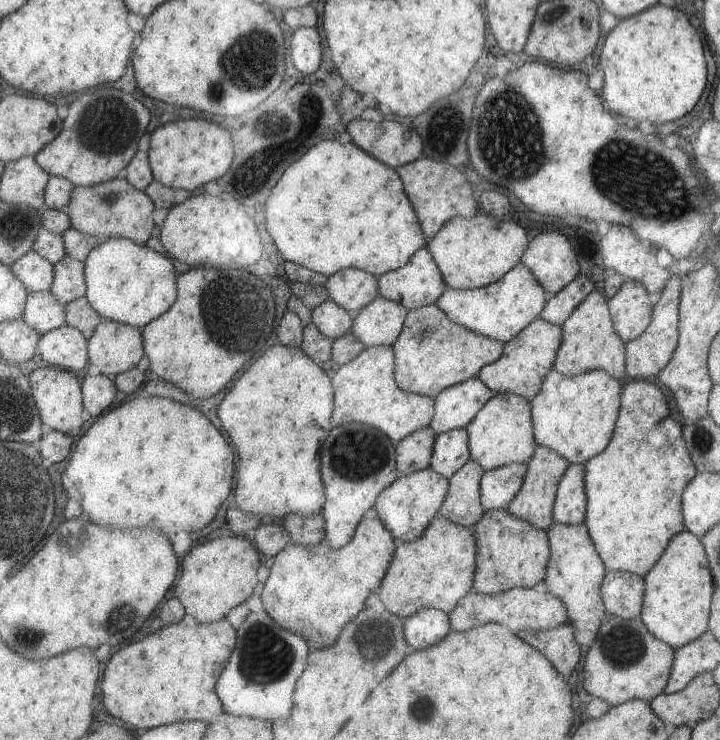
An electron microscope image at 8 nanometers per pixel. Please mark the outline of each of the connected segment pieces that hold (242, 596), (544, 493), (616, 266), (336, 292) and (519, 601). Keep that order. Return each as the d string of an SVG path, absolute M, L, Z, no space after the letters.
M234 535L199 542L182 560L182 575L175 586L175 596L185 605L186 612L200 623L220 621L237 606L247 602L257 584L257 570L267 561L249 536Z
M537 445L532 457L526 464L526 473L524 474L523 484L519 492L511 499L506 510L513 516L524 520L534 526L536 529L546 528L554 522L552 519L552 508L558 482L562 479L565 469L569 463L565 458L559 456L553 449Z
M611 226L607 233L600 238L600 255L605 269L613 269L625 279L636 280L649 292L661 292L667 279L673 274L667 267L661 268L655 261L653 250L639 240L630 228Z
M346 268L329 277L326 287L331 300L352 314L370 305L380 294L378 276L366 270Z
M513 587L494 595L484 595L471 590L459 600L449 617L453 631L461 632L485 623L497 623L506 626L511 632L517 632L521 629L544 631L568 622L566 608L554 594L549 591L541 593L532 587Z

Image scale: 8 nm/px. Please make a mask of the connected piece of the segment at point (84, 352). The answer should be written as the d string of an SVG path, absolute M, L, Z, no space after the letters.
M65 324L42 335L39 356L51 366L84 374L90 362L89 340L74 326Z

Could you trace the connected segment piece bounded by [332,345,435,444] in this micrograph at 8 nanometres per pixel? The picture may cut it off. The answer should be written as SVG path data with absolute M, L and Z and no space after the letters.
M394 346L367 347L357 358L340 365L333 376L336 392L335 424L367 423L379 427L396 444L416 430L431 427L435 414L435 397L403 390L396 381Z

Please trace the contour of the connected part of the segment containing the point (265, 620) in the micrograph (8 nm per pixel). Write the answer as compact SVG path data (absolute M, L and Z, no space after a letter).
M266 610L251 613L238 628L238 641L216 690L229 715L275 722L288 719L295 702L295 686L310 660L306 638L283 628Z

